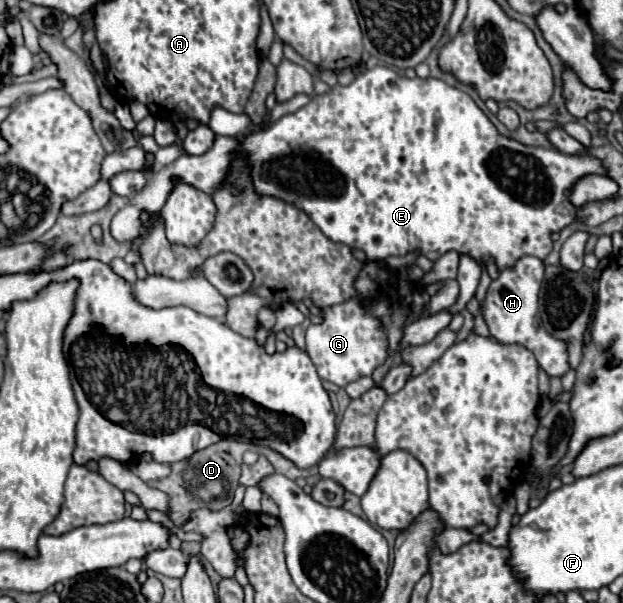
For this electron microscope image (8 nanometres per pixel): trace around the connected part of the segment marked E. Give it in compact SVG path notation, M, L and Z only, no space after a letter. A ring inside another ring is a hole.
M375 66L371 70L365 70L361 72L349 86L333 86L331 92L327 94L321 94L321 96L313 96L309 100L307 106L299 108L297 112L293 114L287 114L283 118L279 118L277 122L273 122L267 130L257 130L257 132L251 132L249 136L245 138L227 138L227 136L215 136L215 142L213 146L201 154L201 156L189 156L189 154L183 154L179 156L171 166L161 166L153 172L153 176L149 178L149 184L123 208L115 214L115 218L111 221L111 235L117 242L127 242L131 244L135 238L141 238L143 234L149 232L149 228L145 228L143 220L141 220L141 214L147 212L151 216L151 222L157 224L159 222L159 214L161 214L161 208L165 206L165 202L169 200L169 194L173 192L177 180L189 184L189 186L195 186L197 190L203 190L207 194L211 194L213 190L219 188L221 180L225 178L225 172L229 168L229 162L231 162L231 152L241 148L243 152L249 154L249 162L253 166L251 170L251 176L253 176L253 182L255 182L255 188L259 194L267 194L267 196L275 196L275 198L281 198L285 202L291 202L293 206L301 208L303 212L307 212L307 216L319 226L319 230L331 238L333 242L343 242L351 248L357 248L357 250L363 250L367 254L367 260L375 260L375 262L383 262L385 258L389 256L405 256L409 252L421 252L423 256L427 256L429 260L437 260L439 256L443 256L445 252L449 250L455 250L459 254L469 254L471 258L475 260L487 260L487 258L495 258L497 260L497 266L499 270L501 268L507 268L507 266L513 266L521 256L537 256L541 260L545 260L551 252L551 234L553 232L559 232L561 228L565 228L567 224L571 224L575 220L575 206L569 204L567 196L571 192L571 186L585 174L605 174L601 162L597 158L591 158L589 154L581 154L581 156L569 156L569 154L563 154L559 150L549 150L549 148L535 148L535 146L525 146L517 140L511 140L511 138L505 138L497 132L497 128L491 124L491 120L483 114L483 110L473 102L473 98L463 92L463 90L457 90L453 86L447 86L443 80L435 80L435 78L405 78L405 76L399 76L395 70L391 70L389 66Z

